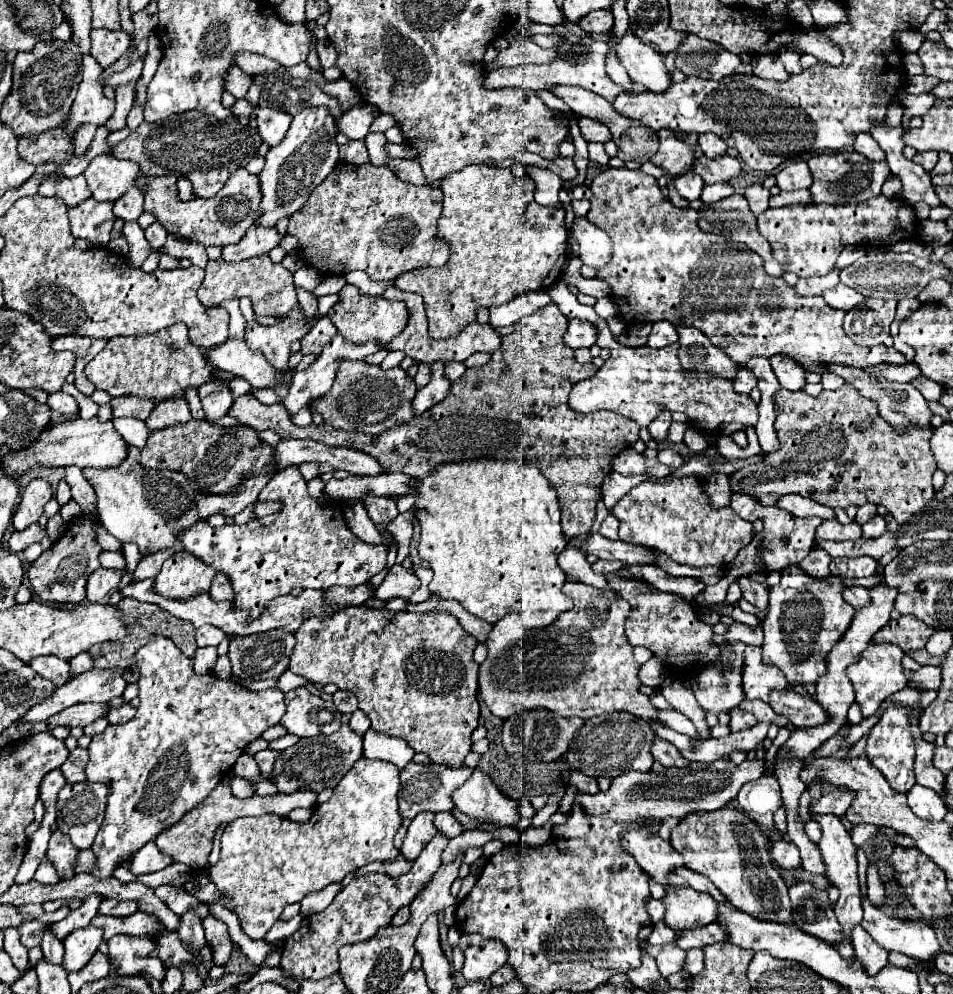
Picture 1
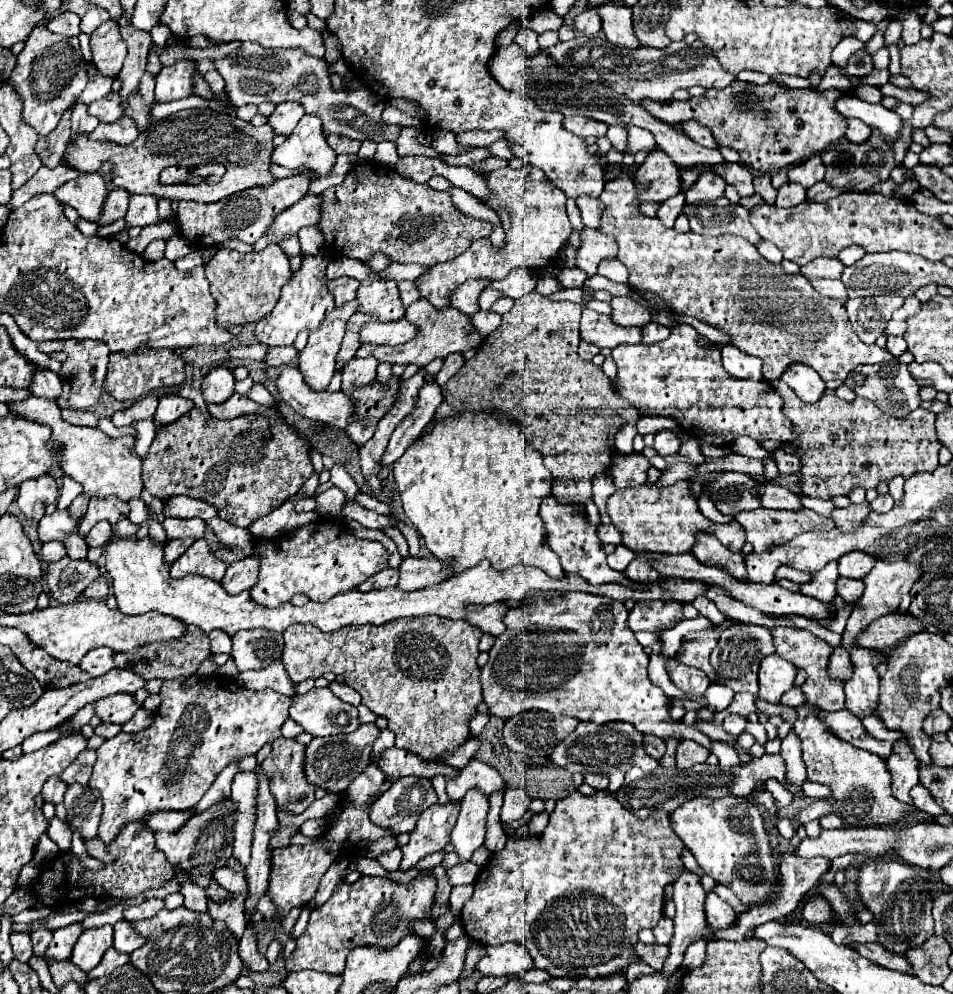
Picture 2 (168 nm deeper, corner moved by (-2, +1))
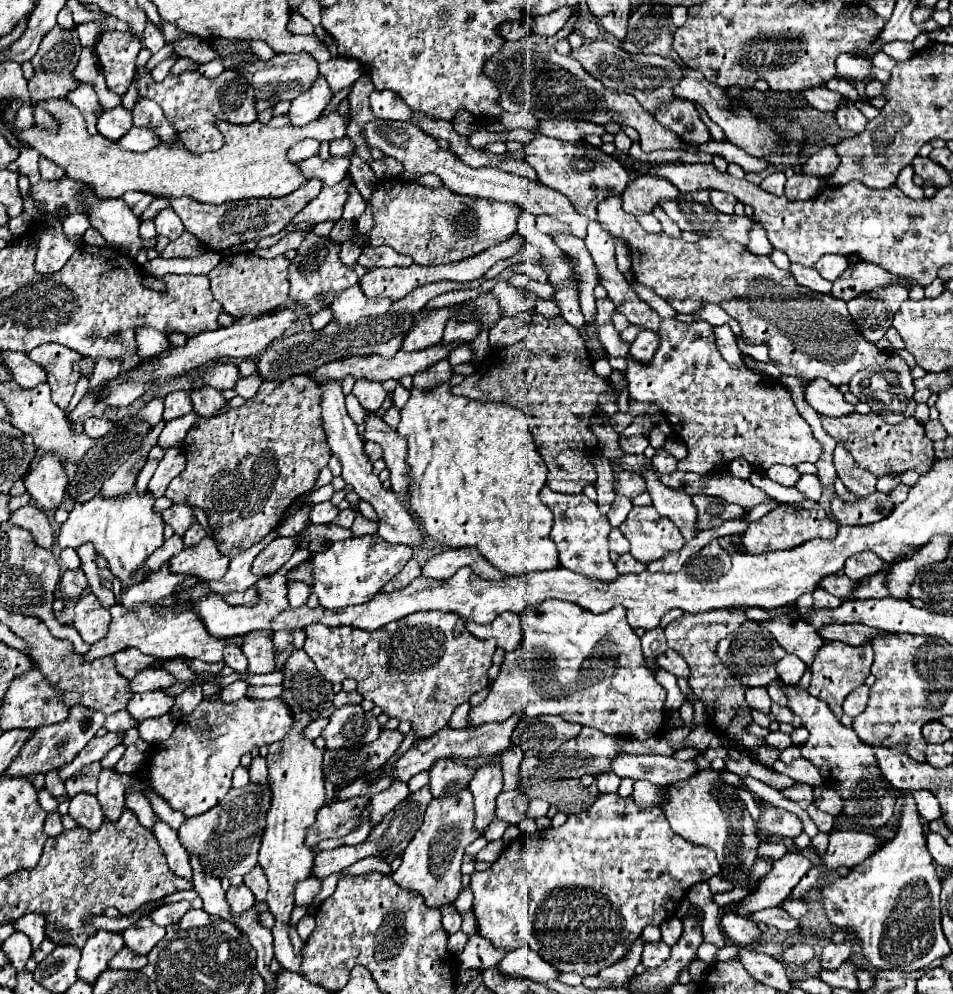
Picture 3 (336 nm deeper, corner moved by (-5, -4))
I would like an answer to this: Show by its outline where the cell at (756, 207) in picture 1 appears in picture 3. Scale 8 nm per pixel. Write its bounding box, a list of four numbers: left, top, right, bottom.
[760,172,786,196]

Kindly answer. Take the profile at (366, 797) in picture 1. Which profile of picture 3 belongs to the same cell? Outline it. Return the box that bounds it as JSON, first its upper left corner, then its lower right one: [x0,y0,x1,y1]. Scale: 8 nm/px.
[294,876,320,906]

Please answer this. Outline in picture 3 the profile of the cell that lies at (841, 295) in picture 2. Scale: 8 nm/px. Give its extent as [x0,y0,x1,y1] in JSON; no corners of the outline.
[790,264,832,294]

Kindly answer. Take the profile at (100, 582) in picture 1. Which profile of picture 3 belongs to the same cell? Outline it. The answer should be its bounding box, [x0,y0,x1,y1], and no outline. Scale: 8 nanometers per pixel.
[74,594,110,644]

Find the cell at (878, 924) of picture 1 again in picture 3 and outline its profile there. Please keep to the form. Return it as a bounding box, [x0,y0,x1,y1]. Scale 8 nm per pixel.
[820,942,852,970]

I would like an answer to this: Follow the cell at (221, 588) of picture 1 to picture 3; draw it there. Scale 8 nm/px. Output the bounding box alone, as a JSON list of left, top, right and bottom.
[252,538,298,576]

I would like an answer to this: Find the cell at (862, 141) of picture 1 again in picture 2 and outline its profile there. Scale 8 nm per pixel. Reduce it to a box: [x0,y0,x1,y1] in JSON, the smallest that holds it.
[845,119,871,143]

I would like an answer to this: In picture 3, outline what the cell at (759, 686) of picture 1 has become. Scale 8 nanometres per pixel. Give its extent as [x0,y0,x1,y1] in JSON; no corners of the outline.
[776,654,808,684]

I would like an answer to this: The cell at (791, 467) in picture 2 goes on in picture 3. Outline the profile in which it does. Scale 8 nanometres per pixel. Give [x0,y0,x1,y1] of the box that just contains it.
[796,474,822,500]

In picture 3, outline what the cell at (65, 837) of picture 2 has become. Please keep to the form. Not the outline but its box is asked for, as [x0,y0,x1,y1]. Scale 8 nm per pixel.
[44,810,64,836]

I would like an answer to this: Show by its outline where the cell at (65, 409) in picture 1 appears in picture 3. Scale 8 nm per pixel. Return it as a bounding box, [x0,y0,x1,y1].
[2,352,46,388]

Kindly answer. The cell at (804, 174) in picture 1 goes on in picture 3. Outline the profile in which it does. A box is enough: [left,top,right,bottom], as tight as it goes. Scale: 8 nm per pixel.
[804,146,840,178]

